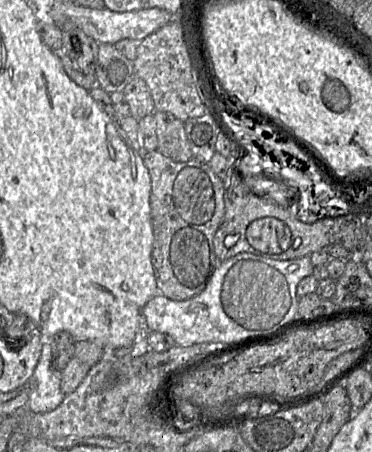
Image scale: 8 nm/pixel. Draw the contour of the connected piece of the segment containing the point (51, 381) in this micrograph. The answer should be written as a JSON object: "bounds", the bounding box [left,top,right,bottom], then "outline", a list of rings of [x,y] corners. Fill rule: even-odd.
{"bounds":[27,340,64,413],"outline":[[[49,340],[42,345],[41,355],[29,382],[30,395],[27,407],[35,413],[56,409],[64,400],[61,391],[61,371],[51,366],[52,350]]]}

